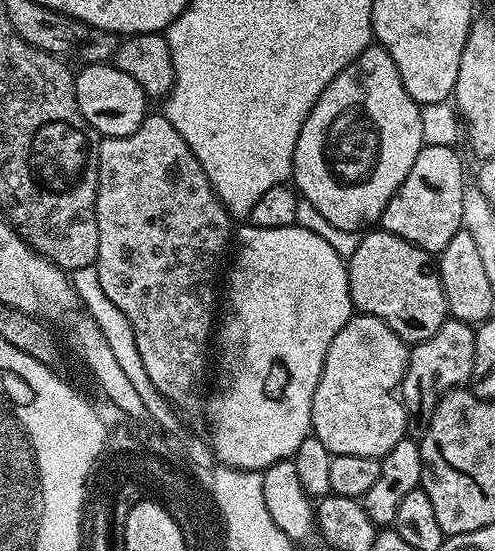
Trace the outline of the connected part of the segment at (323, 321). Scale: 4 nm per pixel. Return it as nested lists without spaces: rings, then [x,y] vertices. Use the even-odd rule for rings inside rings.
[[[249,225],[243,226],[242,232],[237,232],[236,243],[242,246],[242,252],[238,255],[238,260],[234,263],[234,268],[230,271],[230,276],[226,279],[226,296],[221,296],[220,299],[220,318],[216,323],[216,347],[218,343],[218,364],[213,364],[212,379],[214,375],[214,388],[210,391],[210,396],[207,394],[204,399],[204,412],[206,411],[206,419],[210,422],[210,435],[208,435],[208,442],[210,447],[213,448],[214,458],[219,464],[228,467],[238,467],[247,473],[252,471],[262,471],[270,467],[273,463],[279,463],[282,459],[290,459],[295,453],[296,449],[300,449],[300,441],[304,441],[306,436],[311,434],[312,428],[310,425],[310,414],[312,413],[312,397],[316,393],[316,385],[322,376],[324,369],[324,361],[328,357],[328,349],[332,345],[332,341],[336,337],[336,333],[340,333],[340,329],[344,329],[346,322],[352,318],[352,312],[355,310],[354,302],[350,299],[350,273],[347,264],[336,253],[336,249],[332,249],[332,245],[328,245],[328,241],[324,241],[324,237],[316,237],[316,233],[308,233],[308,229],[299,227],[281,227],[280,229],[260,229],[259,227],[252,227]]]

